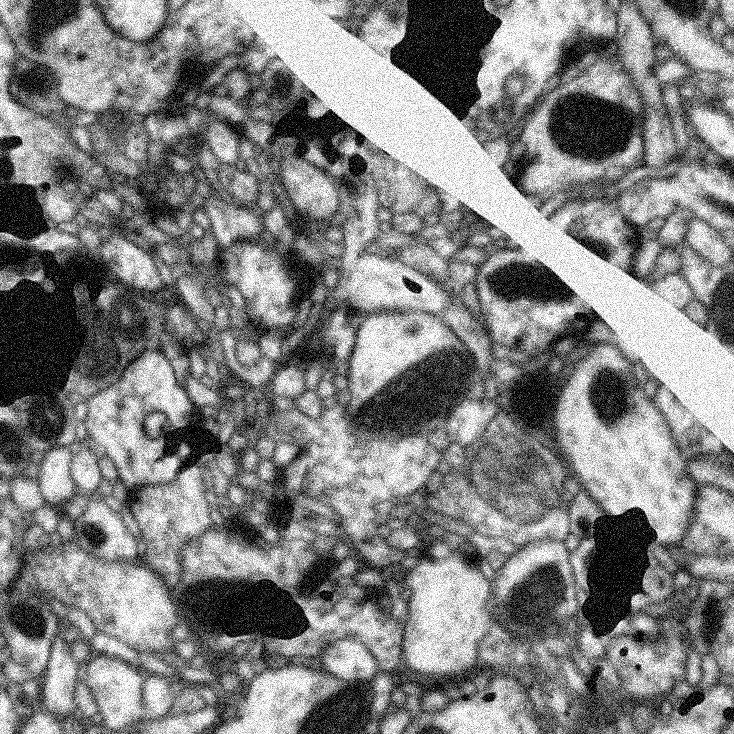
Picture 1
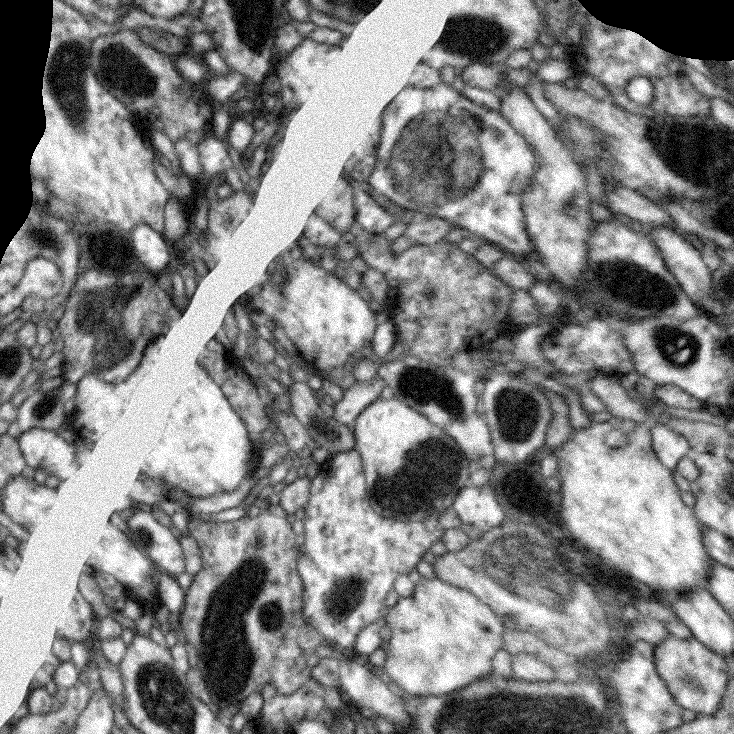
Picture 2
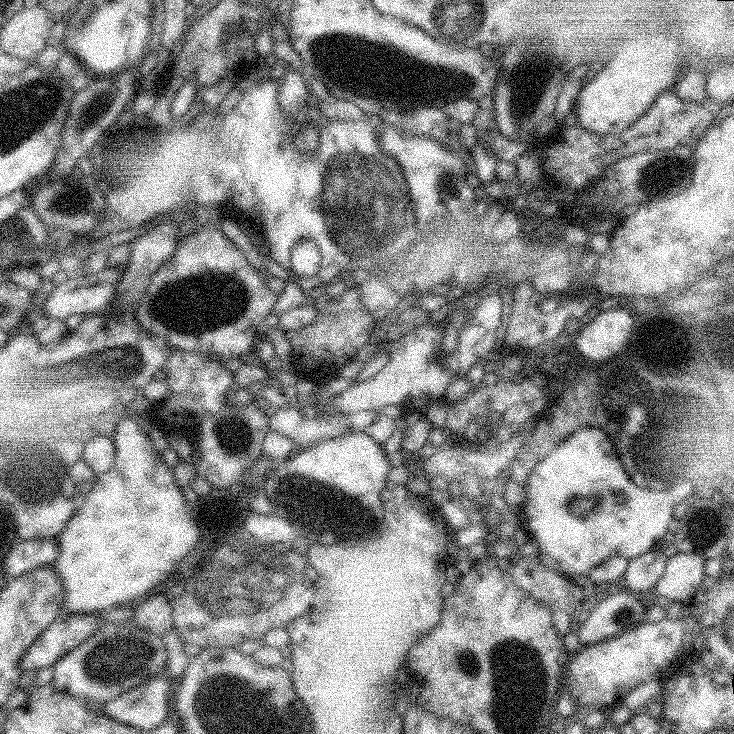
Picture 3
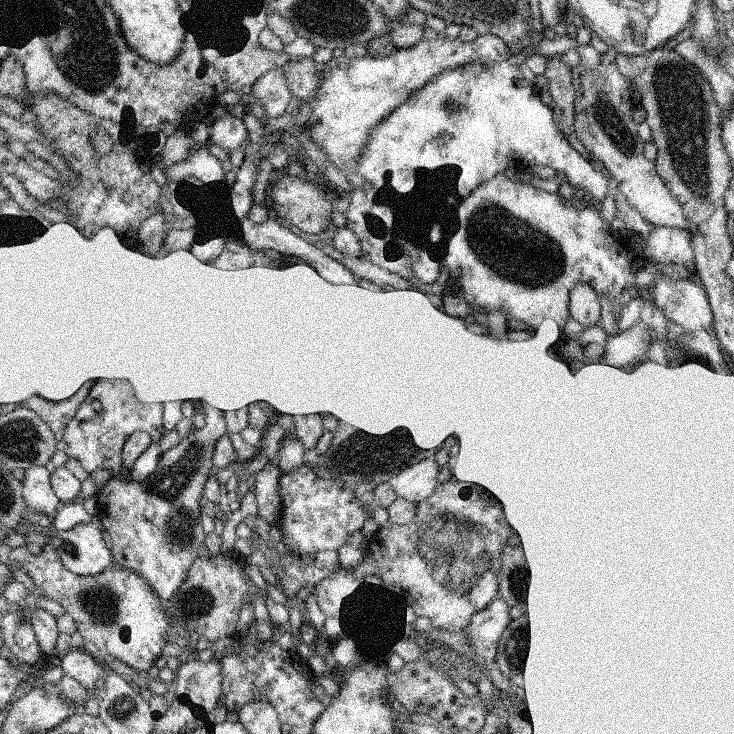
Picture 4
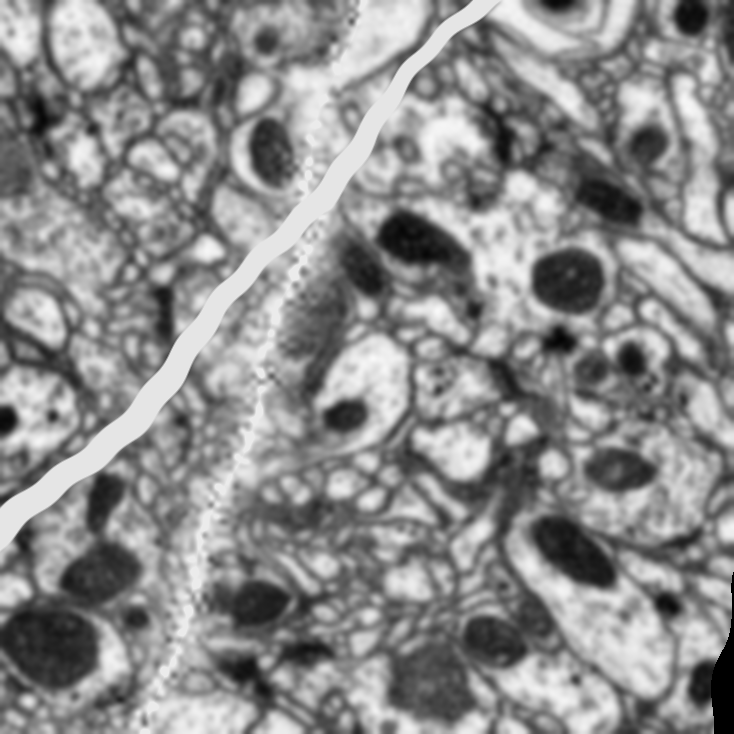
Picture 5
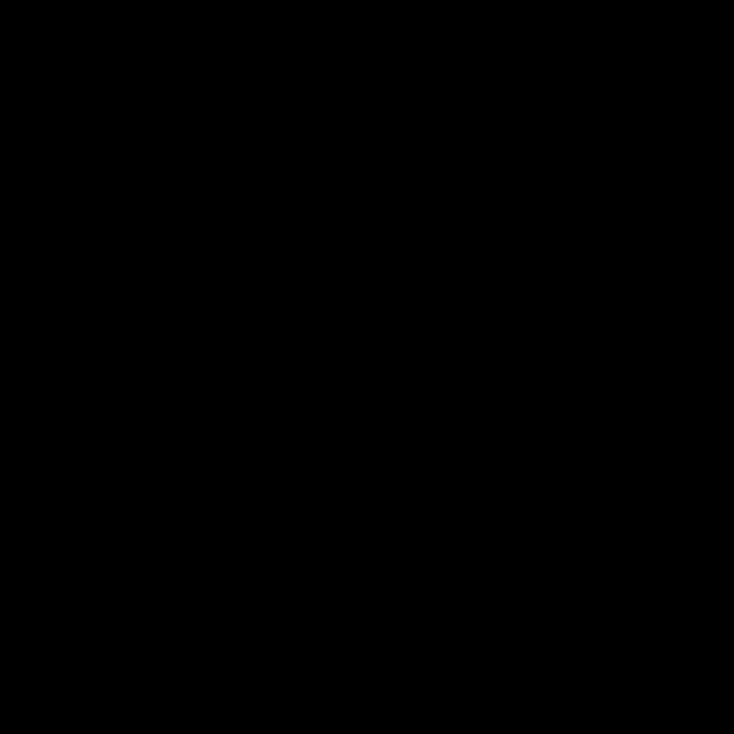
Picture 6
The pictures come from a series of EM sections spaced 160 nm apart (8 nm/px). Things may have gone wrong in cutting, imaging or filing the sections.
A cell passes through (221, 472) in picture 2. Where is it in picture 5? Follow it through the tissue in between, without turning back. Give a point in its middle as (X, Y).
(36, 411)

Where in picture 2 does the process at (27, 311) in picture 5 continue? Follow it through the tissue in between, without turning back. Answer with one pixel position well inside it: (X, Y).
(153, 251)

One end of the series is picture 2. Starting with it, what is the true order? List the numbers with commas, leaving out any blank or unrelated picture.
2, 3, 1, 4, 5

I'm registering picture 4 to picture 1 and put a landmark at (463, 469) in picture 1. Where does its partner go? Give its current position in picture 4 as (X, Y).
(404, 534)

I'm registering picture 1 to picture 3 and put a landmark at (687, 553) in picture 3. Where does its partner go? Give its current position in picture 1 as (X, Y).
(55, 449)

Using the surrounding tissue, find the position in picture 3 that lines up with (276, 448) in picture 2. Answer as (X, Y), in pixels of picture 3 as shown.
(500, 492)

